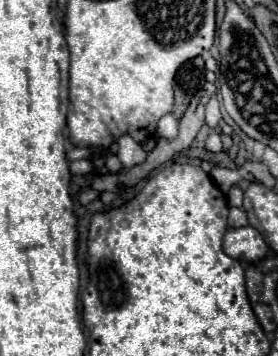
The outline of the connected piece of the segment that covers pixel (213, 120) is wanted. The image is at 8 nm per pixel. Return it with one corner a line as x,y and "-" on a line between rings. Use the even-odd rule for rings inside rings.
210,97
210,103
206,105
206,125
208,127
218,127
218,121
222,119
220,113
220,103
216,97

